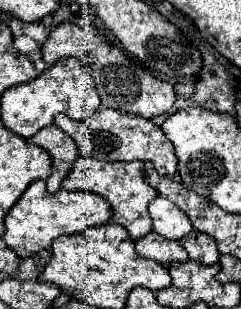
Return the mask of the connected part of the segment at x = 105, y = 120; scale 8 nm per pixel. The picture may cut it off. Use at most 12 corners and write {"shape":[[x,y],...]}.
{"shape":[[98,109],[54,123],[80,155],[152,161],[172,177],[178,157],[158,125],[140,115]]}

